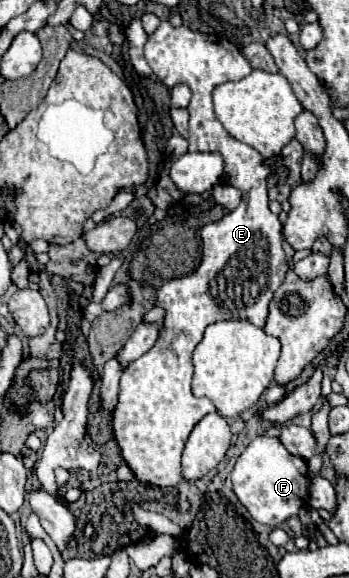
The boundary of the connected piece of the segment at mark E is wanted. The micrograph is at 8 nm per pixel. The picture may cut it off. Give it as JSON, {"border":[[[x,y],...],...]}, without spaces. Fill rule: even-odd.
{"border":[[[168,20],[160,22],[160,26],[148,36],[144,56],[156,74],[156,78],[166,84],[168,88],[174,88],[176,84],[188,84],[192,90],[192,100],[188,104],[188,114],[190,114],[190,138],[188,138],[188,150],[190,152],[218,152],[224,160],[224,180],[242,192],[242,202],[234,212],[228,212],[222,220],[214,222],[212,226],[204,226],[200,236],[202,236],[202,262],[196,272],[168,280],[160,290],[158,290],[158,306],[166,308],[166,318],[164,318],[164,330],[158,338],[158,342],[142,354],[138,360],[134,360],[122,374],[120,380],[120,396],[118,404],[114,408],[112,416],[112,426],[114,426],[114,436],[116,442],[122,450],[122,456],[126,464],[132,468],[136,478],[140,482],[148,482],[152,486],[176,486],[184,476],[182,476],[182,452],[184,444],[192,432],[192,428],[208,414],[214,412],[214,404],[206,398],[198,398],[192,394],[190,380],[194,374],[194,364],[192,364],[192,352],[200,344],[202,334],[208,324],[218,322],[218,320],[230,320],[230,318],[242,318],[246,320],[248,316],[262,316],[256,318],[260,326],[266,324],[268,316],[268,304],[276,292],[276,288],[282,284],[286,272],[290,270],[290,264],[286,260],[286,254],[282,250],[282,224],[276,214],[270,212],[268,208],[268,178],[276,172],[274,166],[266,162],[266,158],[256,152],[252,146],[242,144],[234,140],[220,124],[220,120],[214,116],[214,104],[212,104],[212,92],[218,88],[218,84],[224,82],[238,82],[246,78],[252,68],[250,62],[242,56],[236,44],[228,42],[226,38],[218,38],[212,34],[202,34],[196,30],[190,30],[188,26],[172,26]]]}

